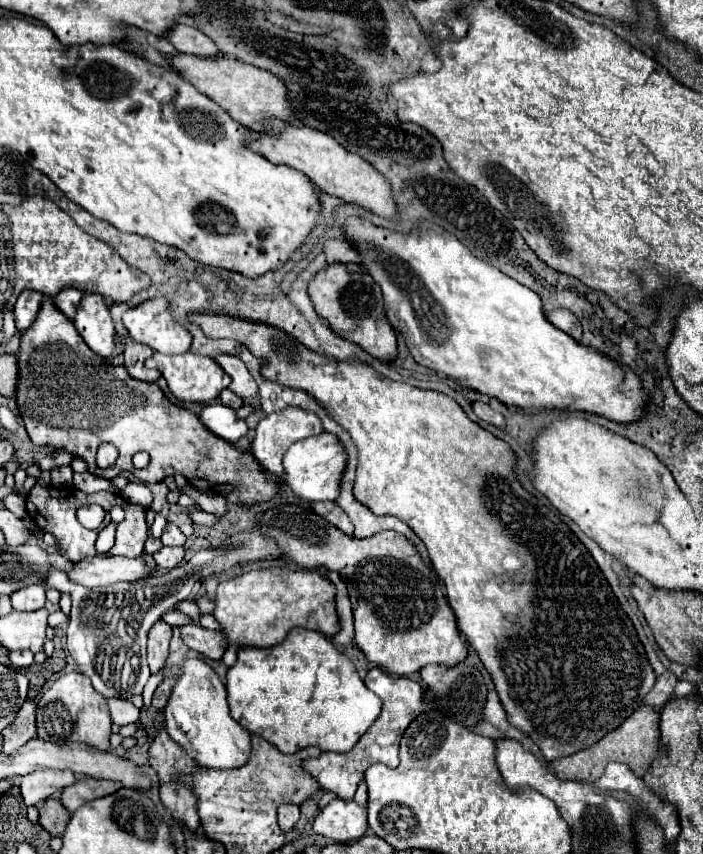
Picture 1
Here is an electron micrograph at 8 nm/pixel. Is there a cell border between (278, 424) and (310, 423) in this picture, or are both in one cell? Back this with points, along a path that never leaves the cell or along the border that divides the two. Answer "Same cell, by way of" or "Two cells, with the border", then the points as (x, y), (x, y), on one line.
Same cell, by way of (294, 425)

